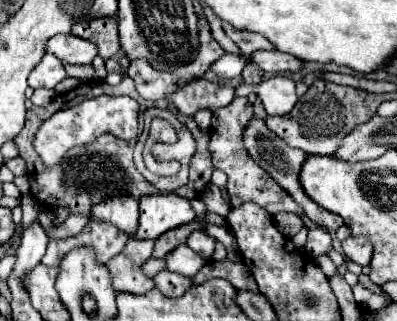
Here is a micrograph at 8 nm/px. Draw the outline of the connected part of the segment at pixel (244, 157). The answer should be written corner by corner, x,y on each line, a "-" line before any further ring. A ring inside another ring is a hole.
234,98
228,106
218,108
212,116
212,126
210,126
210,150
212,150
212,162
214,168
226,172
228,176
228,194
230,194
230,206
242,206
244,202
254,202
258,206
262,206
264,210
268,210
272,216
278,212
294,212
298,216
304,214
302,206
296,204
296,200
280,186
276,184
266,170
262,170
246,152
244,144
240,142
240,130
246,128
248,118
252,118
254,108
246,98
-
242,124
242,126
240,126
-
220,150
220,152
218,152

